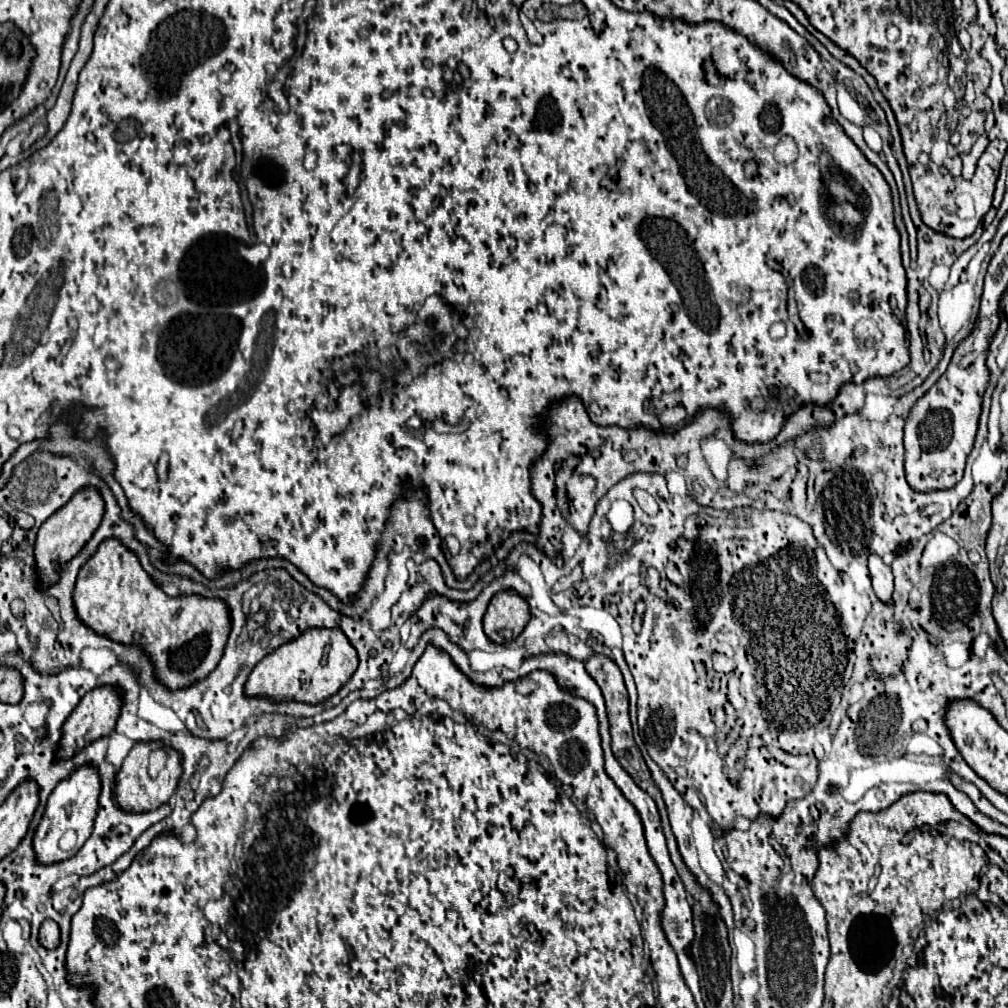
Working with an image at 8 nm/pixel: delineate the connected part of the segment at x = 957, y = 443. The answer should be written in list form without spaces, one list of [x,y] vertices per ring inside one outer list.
[[[967,336],[953,352],[951,364],[947,372],[929,388],[925,396],[917,400],[917,404],[911,408],[907,420],[905,420],[905,474],[907,482],[917,490],[917,492],[929,492],[929,490],[947,490],[953,488],[961,478],[963,478],[963,468],[965,468],[965,458],[973,448],[975,434],[977,434],[977,422],[981,414],[981,402],[985,388],[989,384],[989,368],[987,368],[987,352],[979,354],[975,360],[965,360],[973,352],[973,336]]]

